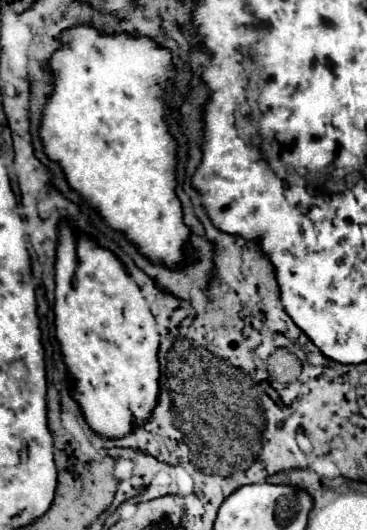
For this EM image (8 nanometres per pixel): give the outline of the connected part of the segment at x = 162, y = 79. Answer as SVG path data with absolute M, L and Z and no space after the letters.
M76 24L70 28L64 28L60 32L60 40L62 46L48 58L46 66L50 76L54 78L54 90L48 96L46 104L44 104L44 112L42 112L42 120L40 120L40 140L44 146L44 154L58 162L60 168L64 170L64 176L70 184L72 190L76 190L88 206L92 206L102 220L114 230L114 232L122 232L134 246L136 250L148 258L152 264L160 264L172 270L180 270L186 266L186 258L184 258L184 244L189 239L190 228L184 224L184 212L182 212L182 202L176 196L176 140L168 130L168 122L166 122L166 102L164 102L164 94L168 90L174 90L174 76L176 76L176 68L172 66L172 52L168 48L162 48L156 44L154 38L148 36L136 36L130 32L114 32L114 34L102 34L98 28L90 26L90 24Z

